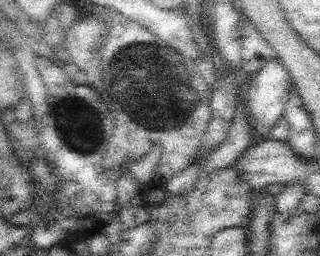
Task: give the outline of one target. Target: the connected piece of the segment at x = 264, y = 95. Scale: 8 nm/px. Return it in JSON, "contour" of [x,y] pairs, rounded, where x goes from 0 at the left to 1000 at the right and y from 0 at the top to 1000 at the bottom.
{"contour":[[[875,230],[813,262],[806,293],[769,316],[778,328],[769,363],[778,480],[797,551],[813,559],[847,535],[850,504],[891,453],[919,316]]]}

